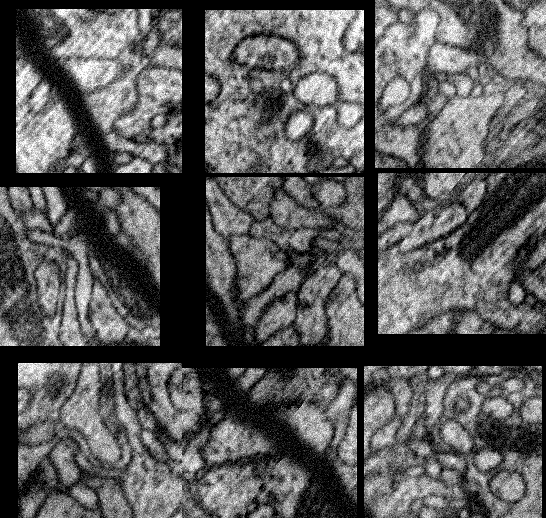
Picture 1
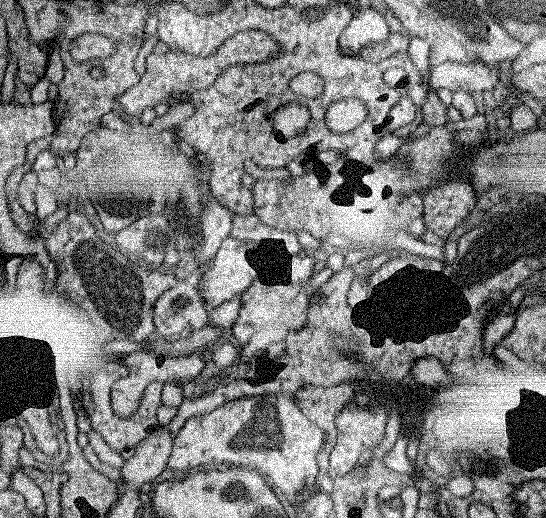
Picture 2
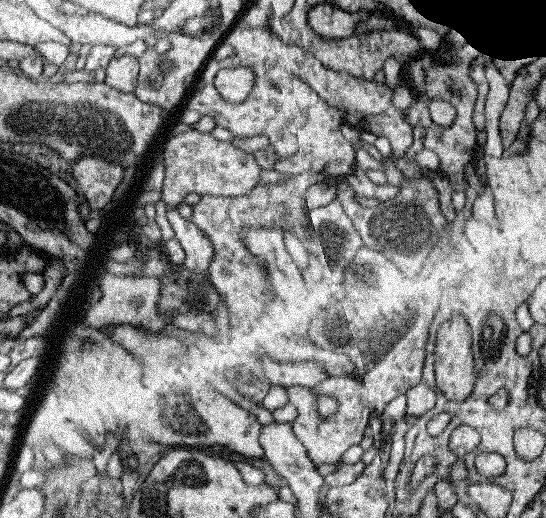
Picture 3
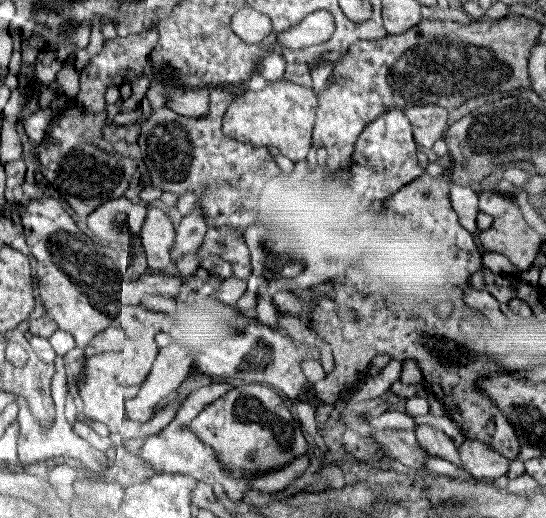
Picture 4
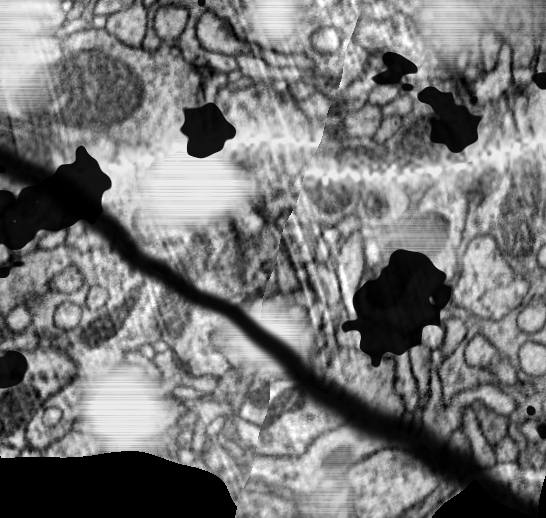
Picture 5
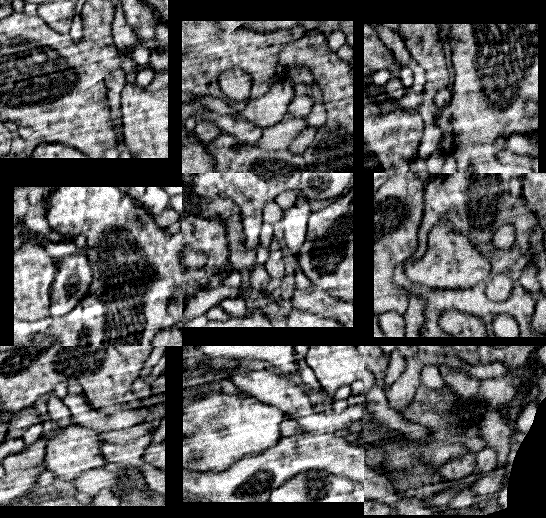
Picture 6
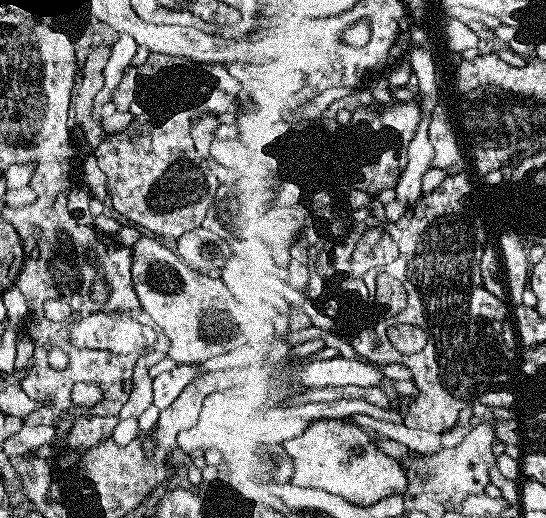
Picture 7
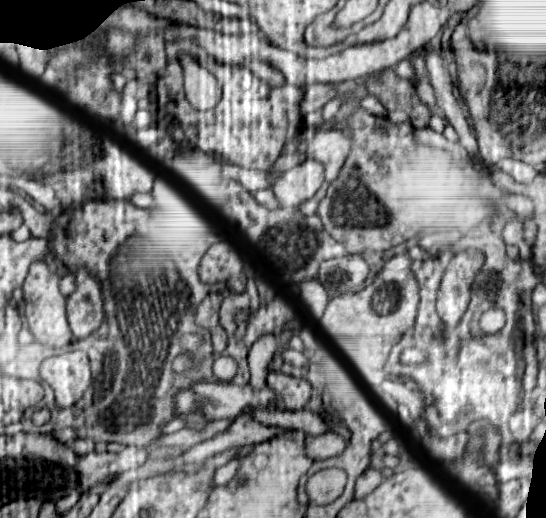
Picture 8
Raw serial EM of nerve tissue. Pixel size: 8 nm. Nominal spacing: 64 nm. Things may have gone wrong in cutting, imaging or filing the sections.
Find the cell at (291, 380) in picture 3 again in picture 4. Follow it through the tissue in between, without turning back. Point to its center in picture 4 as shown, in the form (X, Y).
(161, 305)

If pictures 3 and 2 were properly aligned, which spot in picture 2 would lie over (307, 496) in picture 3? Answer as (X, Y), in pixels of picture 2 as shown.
(129, 487)

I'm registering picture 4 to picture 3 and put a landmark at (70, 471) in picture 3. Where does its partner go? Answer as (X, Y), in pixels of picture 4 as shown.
(371, 416)

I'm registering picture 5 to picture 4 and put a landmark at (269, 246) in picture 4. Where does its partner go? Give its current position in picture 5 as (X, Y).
(243, 259)

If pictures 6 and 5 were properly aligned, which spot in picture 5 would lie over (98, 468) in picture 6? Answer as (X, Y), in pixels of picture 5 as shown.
(190, 426)

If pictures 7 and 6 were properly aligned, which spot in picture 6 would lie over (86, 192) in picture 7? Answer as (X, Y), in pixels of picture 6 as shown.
(440, 156)

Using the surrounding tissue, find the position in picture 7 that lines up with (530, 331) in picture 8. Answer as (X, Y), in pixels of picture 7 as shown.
(23, 325)

